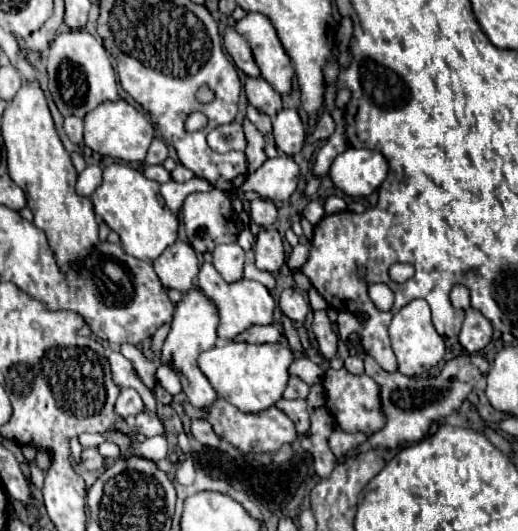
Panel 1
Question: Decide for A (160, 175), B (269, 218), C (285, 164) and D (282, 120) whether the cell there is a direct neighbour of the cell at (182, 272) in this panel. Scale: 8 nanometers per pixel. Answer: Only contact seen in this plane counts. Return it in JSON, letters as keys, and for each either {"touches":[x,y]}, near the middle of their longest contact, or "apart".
{"A":"apart","B":"apart","C":"apart","D":"apart"}

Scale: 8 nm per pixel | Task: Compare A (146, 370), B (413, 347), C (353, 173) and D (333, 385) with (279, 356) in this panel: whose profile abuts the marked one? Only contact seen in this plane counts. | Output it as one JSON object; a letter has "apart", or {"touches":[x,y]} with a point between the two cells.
{"A":"apart","B":"apart","C":"apart","D":"apart"}

